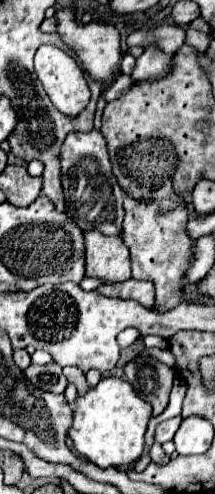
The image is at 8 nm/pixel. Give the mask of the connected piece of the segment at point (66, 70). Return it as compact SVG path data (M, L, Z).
M41 45L37 49L37 53L35 53L35 73L37 73L43 89L47 91L49 99L53 101L53 105L61 113L65 113L69 117L75 117L89 103L89 87L87 87L87 79L85 79L83 69L77 65L77 61L71 55L67 55L59 47L55 47L55 45Z

